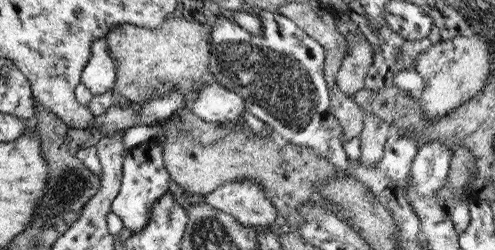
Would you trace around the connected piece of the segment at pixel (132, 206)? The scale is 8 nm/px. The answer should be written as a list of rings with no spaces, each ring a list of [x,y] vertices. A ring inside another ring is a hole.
[[[158,138],[142,142],[126,152],[120,190],[112,200],[110,210],[122,219],[131,234],[136,234],[148,224],[150,210],[170,190],[170,174],[164,167],[163,158],[163,144]]]

